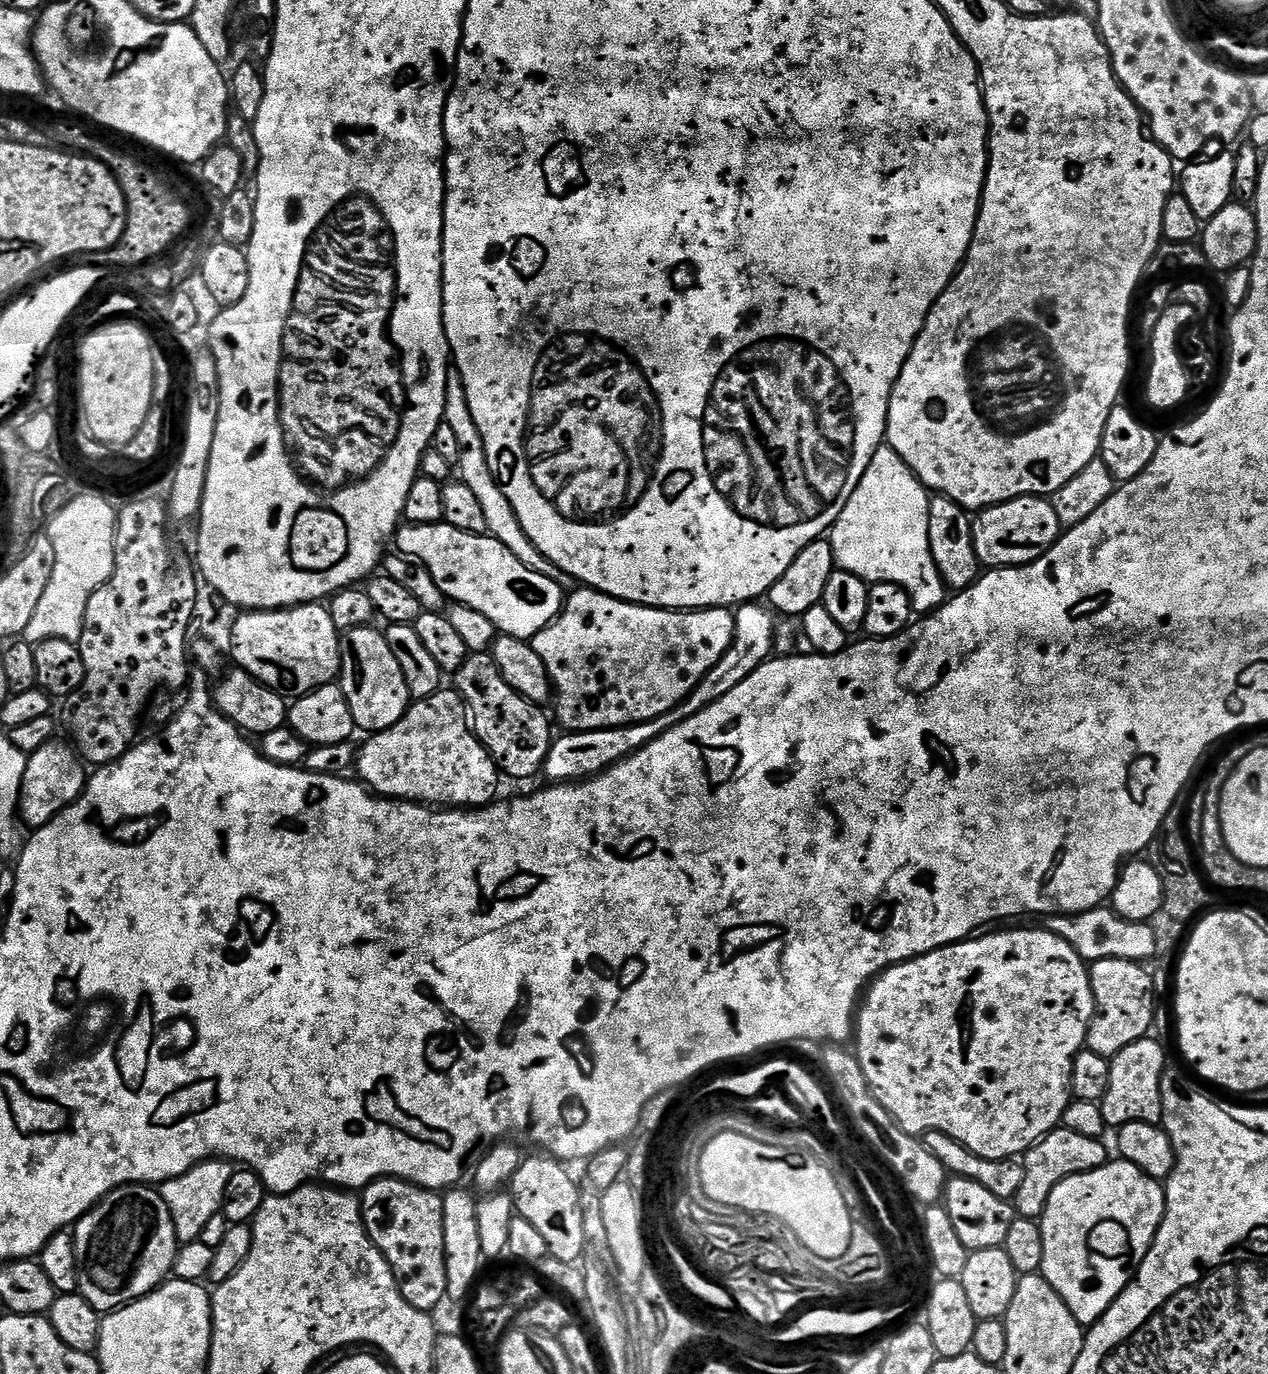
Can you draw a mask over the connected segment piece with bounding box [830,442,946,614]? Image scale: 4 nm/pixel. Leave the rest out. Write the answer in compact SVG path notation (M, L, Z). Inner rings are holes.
M887 442L874 450L874 458L870 458L870 466L866 466L862 482L858 482L854 494L850 494L850 502L842 506L842 514L838 514L838 518L832 523L830 539L839 571L854 574L869 586L900 585L912 600L913 609L920 614L927 614L944 603L946 585L930 550L930 493L910 470L910 466L906 466L906 462L898 458L898 450L894 450Z

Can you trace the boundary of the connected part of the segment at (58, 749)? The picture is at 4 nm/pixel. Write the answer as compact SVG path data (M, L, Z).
M53 738L45 746L29 753L26 772L23 774L18 816L30 830L50 823L66 806L74 803L87 784L88 770L75 747L60 738Z

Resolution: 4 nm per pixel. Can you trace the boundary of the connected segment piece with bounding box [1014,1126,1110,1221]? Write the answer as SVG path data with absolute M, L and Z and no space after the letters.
M1057 1126L1053 1132L1043 1136L1022 1157L1024 1173L1014 1201L1016 1215L1024 1216L1027 1220L1039 1221L1040 1215L1044 1213L1046 1202L1054 1186L1058 1186L1058 1182L1108 1163L1110 1153L1104 1143L1103 1139L1086 1138L1083 1134L1074 1134L1074 1130L1066 1130L1062 1126Z

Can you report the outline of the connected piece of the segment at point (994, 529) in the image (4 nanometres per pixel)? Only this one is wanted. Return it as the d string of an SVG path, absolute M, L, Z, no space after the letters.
M1019 496L996 504L993 508L983 509L972 522L976 557L988 570L1033 564L1056 545L1061 535L1062 525L1058 514L1054 514L1051 499L1043 496Z

